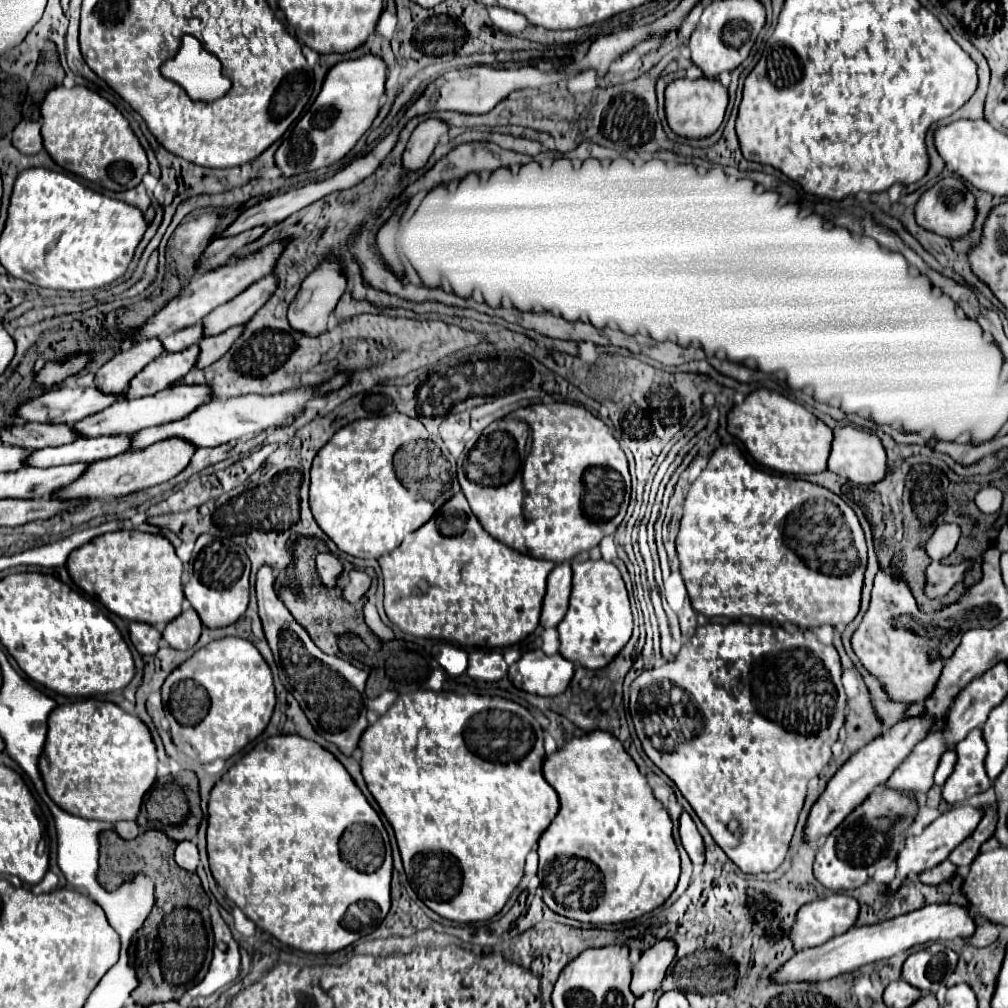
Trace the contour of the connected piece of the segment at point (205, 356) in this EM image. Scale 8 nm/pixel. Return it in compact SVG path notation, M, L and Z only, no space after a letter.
M236 325L234 329L226 329L226 333L202 339L198 343L200 345L200 359L198 359L196 367L204 369L204 367L212 365L214 361L218 361L234 345L234 341L242 335L242 329L244 329L244 325Z

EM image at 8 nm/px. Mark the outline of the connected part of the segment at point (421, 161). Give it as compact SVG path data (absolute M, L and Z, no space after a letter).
M424 119L412 133L406 149L404 149L404 155L402 155L402 169L406 173L412 173L412 171L418 171L426 165L428 157L432 155L434 147L436 147L436 141L442 133L448 131L448 125L444 121L438 121L438 119Z

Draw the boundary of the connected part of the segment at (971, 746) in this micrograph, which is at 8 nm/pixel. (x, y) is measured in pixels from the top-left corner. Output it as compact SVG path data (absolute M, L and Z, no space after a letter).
M972 729L966 735L966 739L962 739L956 745L956 753L958 753L956 767L952 775L946 779L942 789L942 797L950 805L992 787L992 781L984 771L984 757L988 749L980 729Z

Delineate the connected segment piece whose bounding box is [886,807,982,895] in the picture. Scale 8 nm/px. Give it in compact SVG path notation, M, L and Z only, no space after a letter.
M952 807L950 811L946 811L946 813L942 813L938 819L934 819L920 835L908 837L904 849L902 849L902 851L898 853L898 857L896 857L896 877L888 883L886 893L888 893L888 895L896 893L898 887L908 879L910 873L918 875L918 873L922 873L922 871L928 871L928 869L936 867L936 865L940 865L940 863L950 855L950 851L952 851L954 847L958 847L958 845L976 829L976 825L978 825L980 819L982 819L982 811L976 809L976 807L960 807L960 809L954 809L954 807Z

